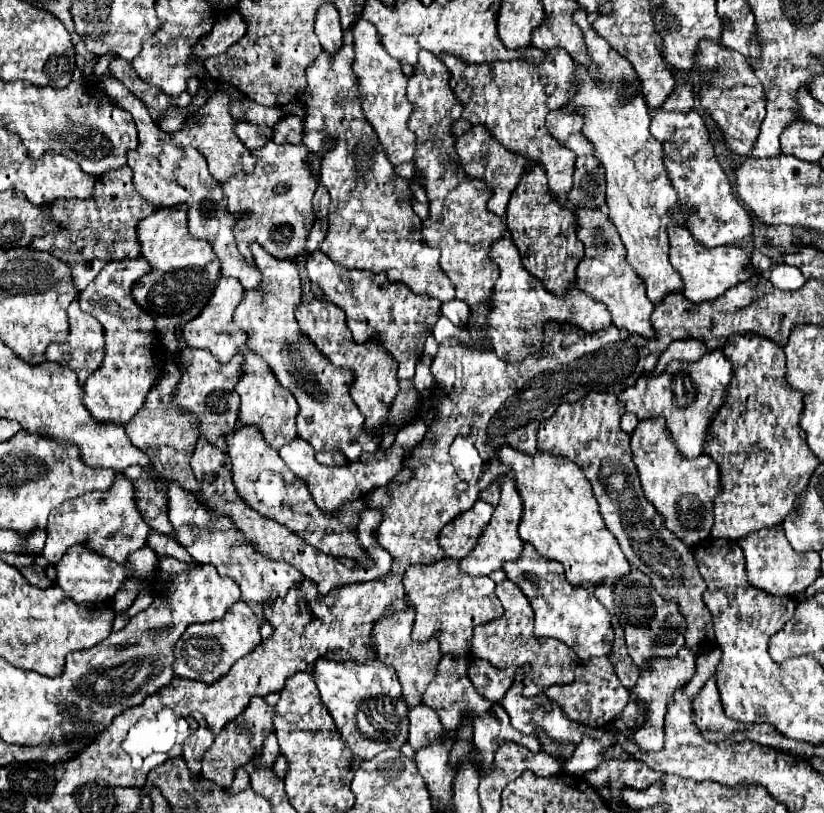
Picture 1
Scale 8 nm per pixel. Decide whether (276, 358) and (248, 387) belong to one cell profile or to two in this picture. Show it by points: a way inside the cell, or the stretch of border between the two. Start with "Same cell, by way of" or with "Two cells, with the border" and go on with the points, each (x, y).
Two cells, with the border (246, 345), (247, 348), (250, 348), (255, 354), (262, 356), (267, 361), (277, 382), (283, 388), (291, 391), (299, 405), (299, 414)

